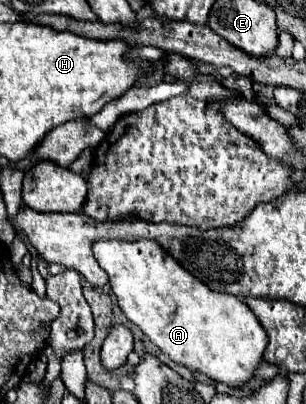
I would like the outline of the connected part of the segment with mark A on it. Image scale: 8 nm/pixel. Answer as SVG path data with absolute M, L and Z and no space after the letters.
M100 240L94 242L94 256L98 264L110 276L110 288L118 298L118 306L172 362L206 374L214 382L222 382L232 388L240 388L254 378L256 368L262 364L264 350L268 346L268 334L246 306L246 302L234 298L232 294L214 292L202 282L198 282L190 272L182 270L174 258L158 246L158 242L138 240L138 242L118 242L118 240Z

